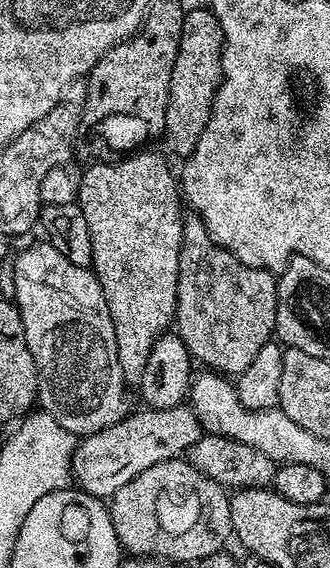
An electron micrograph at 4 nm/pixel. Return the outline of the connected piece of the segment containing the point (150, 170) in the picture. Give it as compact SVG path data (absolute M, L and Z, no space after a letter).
M134 150L121 158L106 160L103 164L94 164L78 180L77 203L84 214L84 222L88 222L88 234L92 234L92 271L100 286L104 290L104 302L108 302L108 314L112 314L112 326L116 330L116 350L118 351L118 361L120 370L124 374L127 385L138 386L142 383L142 375L148 366L150 352L159 336L167 331L166 328L175 323L174 311L178 301L178 255L182 245L182 221L184 219L184 200L180 195L180 184L170 173L170 168L166 165L166 160L158 152L142 152L146 150Z

